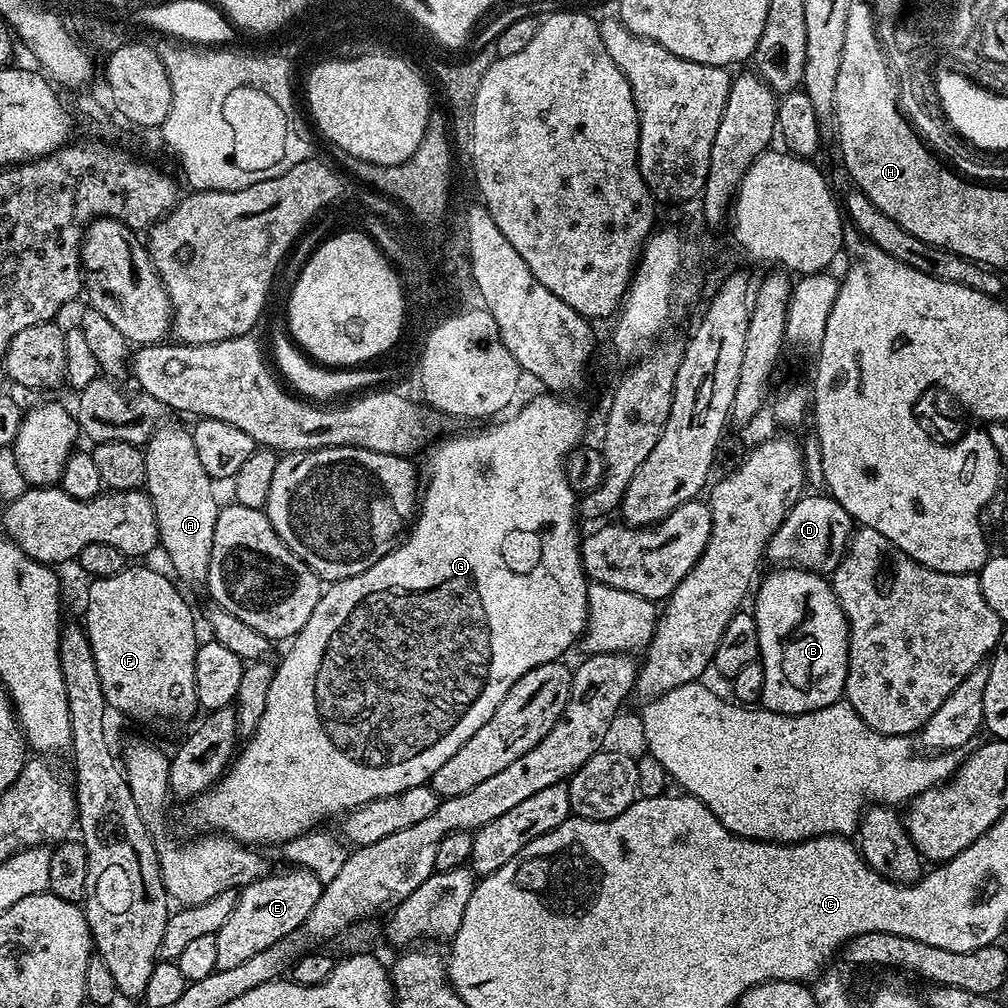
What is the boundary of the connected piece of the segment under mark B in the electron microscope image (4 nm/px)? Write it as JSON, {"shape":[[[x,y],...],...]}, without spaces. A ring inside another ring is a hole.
{"shape":[[[784,566],[772,571],[765,579],[761,579],[754,594],[756,602],[752,606],[755,626],[758,628],[759,659],[766,677],[761,705],[768,712],[800,716],[839,703],[844,695],[849,666],[848,620],[831,583],[821,573],[808,572],[795,566]]]}

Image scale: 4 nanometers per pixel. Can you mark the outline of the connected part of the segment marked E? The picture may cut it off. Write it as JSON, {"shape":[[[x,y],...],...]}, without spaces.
{"shape":[[[296,866],[288,871],[292,872],[273,871],[271,875],[239,889],[234,910],[230,918],[226,918],[226,926],[215,935],[219,971],[242,966],[246,958],[254,958],[254,954],[274,946],[274,942],[282,937],[303,929],[310,910],[314,910],[314,902],[318,902],[322,885],[310,868]]]}

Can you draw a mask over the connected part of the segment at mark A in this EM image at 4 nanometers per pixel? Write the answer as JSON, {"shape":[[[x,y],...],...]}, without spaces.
{"shape":[[[165,422],[156,429],[144,448],[146,478],[144,488],[152,499],[160,535],[159,547],[164,548],[177,581],[203,585],[210,570],[210,550],[214,550],[214,526],[222,507],[216,501],[216,488],[212,476],[206,474],[191,431],[180,424]]]}

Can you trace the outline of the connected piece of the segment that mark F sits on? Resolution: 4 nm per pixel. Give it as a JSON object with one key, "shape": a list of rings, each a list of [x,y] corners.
{"shape":[[[126,566],[118,574],[110,574],[110,578],[95,578],[88,588],[88,605],[84,608],[82,623],[88,633],[88,641],[94,650],[94,666],[98,666],[98,678],[102,682],[104,703],[109,709],[117,708],[128,716],[137,716],[140,720],[184,720],[192,711],[197,711],[196,687],[194,686],[194,658],[198,647],[196,640],[196,620],[192,617],[192,608],[184,601],[177,585],[167,580],[160,572],[152,568],[132,568]]]}

